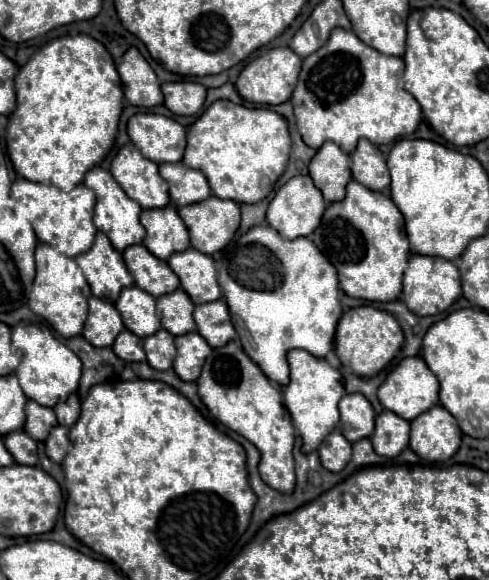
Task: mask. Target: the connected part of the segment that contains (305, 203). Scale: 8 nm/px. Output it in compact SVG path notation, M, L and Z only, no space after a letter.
M297 175L289 179L273 197L273 201L267 207L267 223L285 239L295 237L307 237L317 229L317 223L321 221L321 215L325 211L325 201L321 191L313 185L313 179Z

